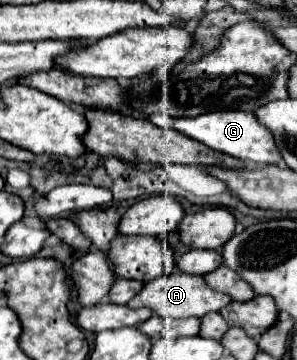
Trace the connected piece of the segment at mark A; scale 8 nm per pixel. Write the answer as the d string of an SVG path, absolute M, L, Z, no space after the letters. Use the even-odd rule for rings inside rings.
M165 274L153 282L147 282L141 292L137 294L137 298L133 298L133 302L127 302L129 308L151 308L155 314L159 314L161 318L201 318L209 312L219 312L221 308L225 308L231 302L229 296L211 290L203 278L199 276L191 276L191 274Z

